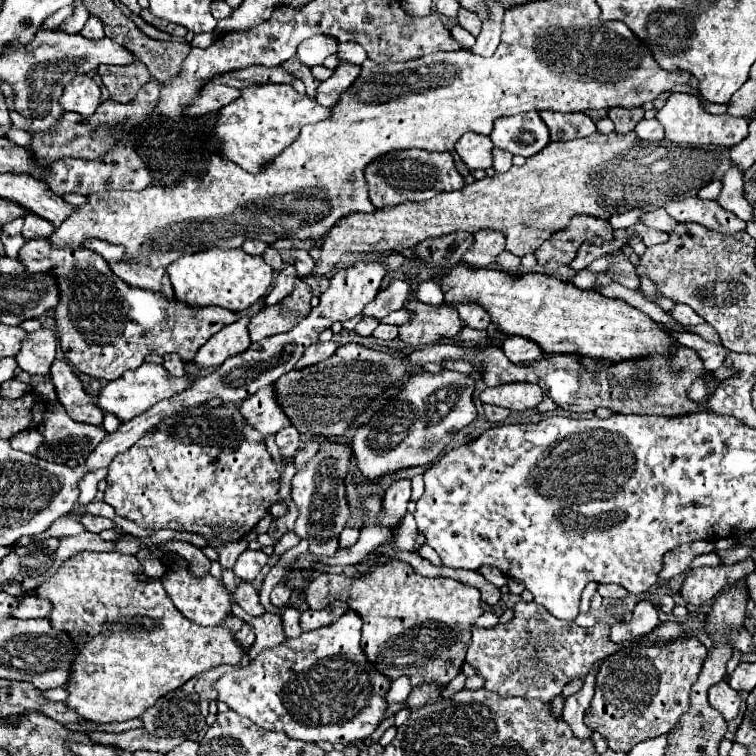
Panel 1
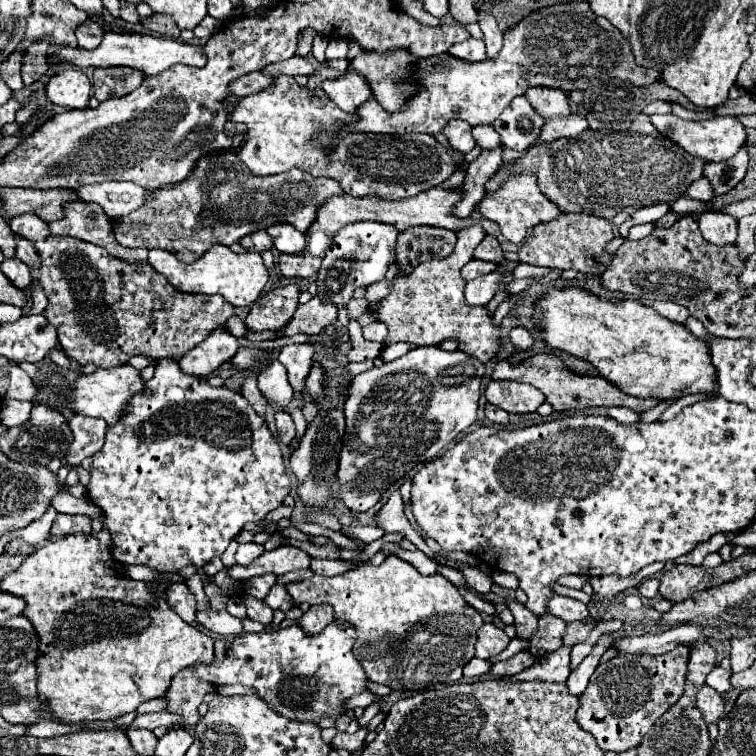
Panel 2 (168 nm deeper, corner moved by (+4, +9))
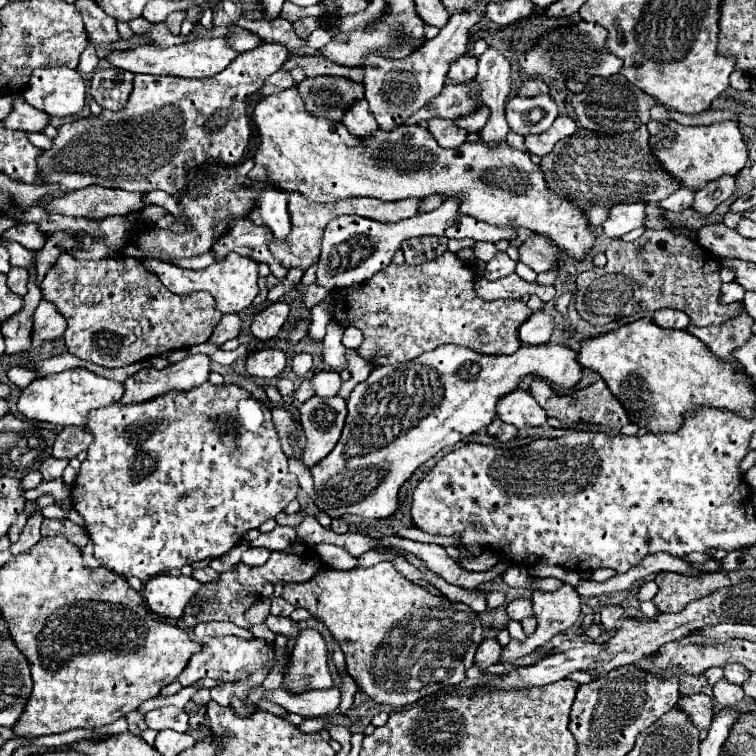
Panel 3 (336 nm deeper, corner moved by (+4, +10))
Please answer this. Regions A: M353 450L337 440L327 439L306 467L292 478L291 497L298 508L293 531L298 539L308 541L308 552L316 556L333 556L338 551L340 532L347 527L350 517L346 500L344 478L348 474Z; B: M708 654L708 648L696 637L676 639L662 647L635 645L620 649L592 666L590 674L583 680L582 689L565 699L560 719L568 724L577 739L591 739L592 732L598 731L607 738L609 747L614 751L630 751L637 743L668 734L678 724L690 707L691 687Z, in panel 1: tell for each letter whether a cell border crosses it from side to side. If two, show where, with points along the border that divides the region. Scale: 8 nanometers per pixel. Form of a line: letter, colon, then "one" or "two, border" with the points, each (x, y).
A: one
B: two, border (599, 663), (594, 678), (594, 693), (582, 718), (583, 722), (592, 731)

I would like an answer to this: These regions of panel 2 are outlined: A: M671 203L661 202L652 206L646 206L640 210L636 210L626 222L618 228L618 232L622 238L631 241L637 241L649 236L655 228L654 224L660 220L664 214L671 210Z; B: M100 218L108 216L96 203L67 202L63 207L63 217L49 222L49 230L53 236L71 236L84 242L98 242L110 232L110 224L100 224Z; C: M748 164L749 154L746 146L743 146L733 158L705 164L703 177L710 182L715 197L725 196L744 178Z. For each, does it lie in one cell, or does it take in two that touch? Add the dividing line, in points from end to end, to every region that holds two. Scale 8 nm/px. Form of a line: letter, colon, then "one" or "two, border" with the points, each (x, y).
A: two, border (653, 224), (648, 221), (646, 223), (638, 223), (628, 231), (627, 237)
B: one
C: one

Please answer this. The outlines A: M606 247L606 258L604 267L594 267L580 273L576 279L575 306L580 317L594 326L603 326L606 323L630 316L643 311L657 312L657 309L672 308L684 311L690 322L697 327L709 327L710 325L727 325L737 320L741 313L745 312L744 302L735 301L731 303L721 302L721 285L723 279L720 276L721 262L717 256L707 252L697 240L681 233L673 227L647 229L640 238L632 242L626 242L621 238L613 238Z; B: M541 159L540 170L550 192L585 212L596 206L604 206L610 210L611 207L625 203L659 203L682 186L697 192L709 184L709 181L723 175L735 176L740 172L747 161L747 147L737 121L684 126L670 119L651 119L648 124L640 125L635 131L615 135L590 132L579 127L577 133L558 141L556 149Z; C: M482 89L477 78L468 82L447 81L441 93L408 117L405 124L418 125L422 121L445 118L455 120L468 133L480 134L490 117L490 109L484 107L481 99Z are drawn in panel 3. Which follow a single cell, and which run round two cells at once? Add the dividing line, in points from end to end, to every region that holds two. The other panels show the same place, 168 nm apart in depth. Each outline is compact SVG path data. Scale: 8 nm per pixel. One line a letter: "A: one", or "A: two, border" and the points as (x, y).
A: one
B: two, border (647, 124), (648, 141), (653, 154), (683, 185)
C: two, border (483, 107), (470, 115), (460, 116), (455, 120)

